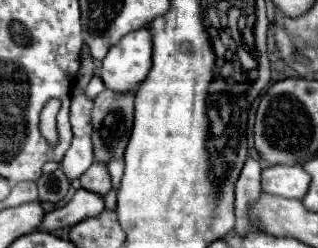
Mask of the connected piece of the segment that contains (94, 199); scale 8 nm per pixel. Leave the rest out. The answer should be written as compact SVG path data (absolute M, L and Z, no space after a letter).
M79 188L65 208L45 212L45 220L41 220L39 230L51 232L51 230L57 230L57 228L73 226L81 220L99 216L103 212L103 208L105 208L103 196L97 196L93 192L87 192L87 190Z

